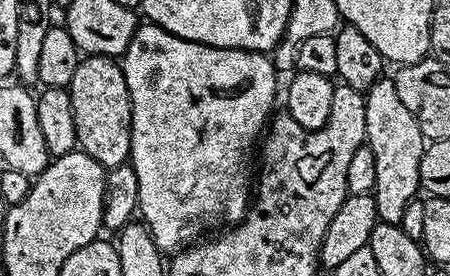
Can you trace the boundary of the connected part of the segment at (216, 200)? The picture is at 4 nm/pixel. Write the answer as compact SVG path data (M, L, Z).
M152 24L138 25L135 36L131 36L131 44L125 49L119 65L123 76L127 80L127 92L131 100L131 148L129 162L135 168L135 177L139 180L139 200L137 208L140 221L151 232L155 244L160 248L162 255L172 256L179 250L193 245L202 237L204 230L216 231L218 228L229 228L241 221L246 210L251 205L251 170L249 174L248 150L258 145L271 115L274 113L273 101L278 101L277 77L279 71L273 65L272 57L268 53L260 54L254 50L232 50L231 48L215 48L207 44L199 44L191 40L183 40L162 26Z

